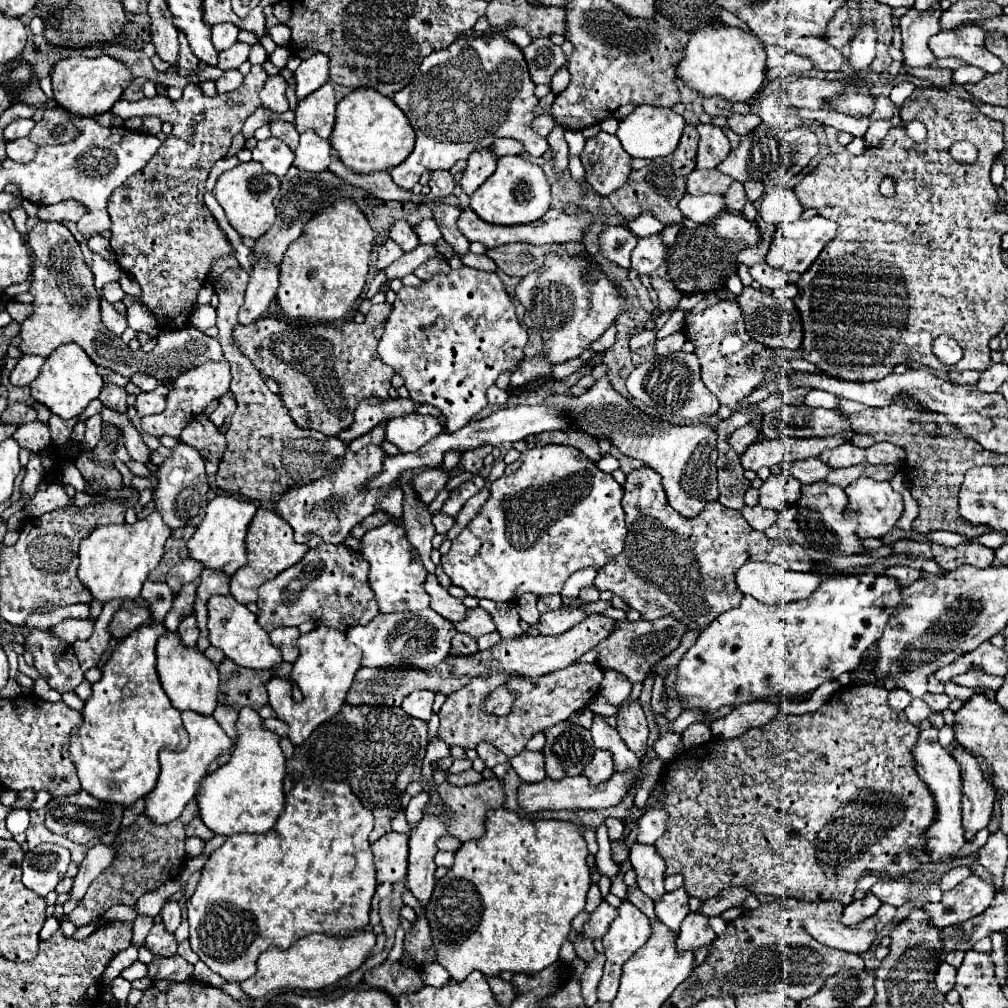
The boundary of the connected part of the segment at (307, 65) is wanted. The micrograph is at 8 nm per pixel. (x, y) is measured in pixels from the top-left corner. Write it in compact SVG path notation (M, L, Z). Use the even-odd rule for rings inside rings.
M319 52L303 60L301 66L295 70L295 80L297 80L295 94L299 100L303 100L329 80L329 56Z

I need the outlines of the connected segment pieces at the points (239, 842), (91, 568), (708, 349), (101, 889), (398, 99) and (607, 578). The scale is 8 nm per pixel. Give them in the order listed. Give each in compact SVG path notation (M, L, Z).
M301 780L295 784L295 788L287 794L287 806L283 814L279 816L277 824L263 834L233 834L225 840L221 848L217 848L211 856L209 862L205 864L201 872L201 880L197 884L195 894L187 902L189 910L189 926L191 926L191 948L199 958L217 974L221 974L229 982L241 984L243 980L251 978L257 972L257 958L261 952L267 948L289 948L295 944L299 938L313 934L313 932L323 932L323 934L351 934L353 930L363 930L369 924L369 910L371 910L371 898L377 888L375 880L375 866L373 866L373 852L369 844L369 834L373 830L373 814L361 804L361 800L351 792L347 782L331 782L331 780L309 780L307 784Z
M153 510L147 518L137 520L135 524L97 526L79 546L81 564L77 576L101 602L115 598L137 598L149 572L159 564L163 556L163 544L169 536L171 530L161 522L159 510Z
M721 300L697 314L687 312L685 336L695 346L695 354L701 360L701 378L705 380L705 386L717 396L717 400L723 406L729 406L733 412L739 412L743 408L755 410L757 404L743 406L741 402L751 396L751 392L761 386L761 380L765 380L773 372L773 358L777 354L773 348L755 342L747 334L743 312L737 300Z
M191 800L187 804L185 812L169 824L155 824L149 816L141 814L129 830L119 832L119 836L115 840L115 844L119 848L115 866L111 864L105 872L101 872L101 876L97 876L91 882L91 886L89 886L85 898L81 900L81 904L71 914L63 915L61 922L71 922L77 928L85 926L93 918L99 918L109 906L113 906L113 904L133 906L139 900L139 896L143 896L145 892L153 892L163 882L177 878L183 870L183 864L185 864L185 838L187 838L185 836L185 826L195 816L199 816L197 800Z
M503 34L457 36L445 50L429 54L419 74L393 100L417 134L411 156L389 172L393 182L405 190L411 190L423 172L449 170L457 160L469 158L473 150L485 148L497 138L509 136L523 142L531 156L543 156L549 148L547 140L531 128L539 98L535 96L535 82L531 80L525 56Z
M649 466L627 474L623 490L629 530L625 548L597 572L593 584L625 598L645 620L679 616L689 630L705 630L721 612L739 606L743 594L735 584L735 572L745 562L769 560L797 572L809 572L813 566L799 544L787 536L769 540L763 532L753 530L741 512L729 510L719 502L707 504L697 520L685 520L669 506L661 476Z

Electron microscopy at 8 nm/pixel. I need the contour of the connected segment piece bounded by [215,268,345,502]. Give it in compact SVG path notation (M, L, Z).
M229 268L221 274L219 284L215 286L215 292L219 296L217 340L221 342L225 358L231 364L231 392L237 400L237 410L225 434L227 450L223 452L223 458L219 462L215 482L221 490L241 494L251 500L273 502L283 492L283 488L293 484L307 484L321 478L329 468L333 468L333 460L345 454L345 442L315 430L297 428L281 398L267 388L261 372L237 346L233 338L233 328L239 324L237 316L243 306L247 282L249 274L243 268Z

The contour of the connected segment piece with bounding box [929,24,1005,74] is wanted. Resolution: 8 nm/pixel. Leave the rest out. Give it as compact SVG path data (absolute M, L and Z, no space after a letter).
M965 24L957 30L941 30L931 36L929 46L939 58L957 56L991 74L1001 72L1005 66L999 56L985 48L985 30L977 24Z

